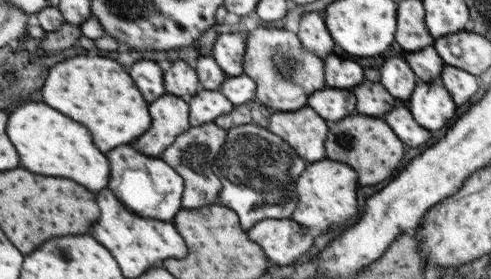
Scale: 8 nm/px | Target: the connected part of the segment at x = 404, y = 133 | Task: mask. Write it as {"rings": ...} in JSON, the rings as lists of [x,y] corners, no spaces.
{"rings":[[[398,107],[398,109],[392,109],[390,113],[386,113],[384,121],[394,129],[394,133],[404,141],[408,143],[410,147],[418,147],[422,143],[426,143],[430,139],[430,131],[420,127],[408,109],[404,107]]]}

